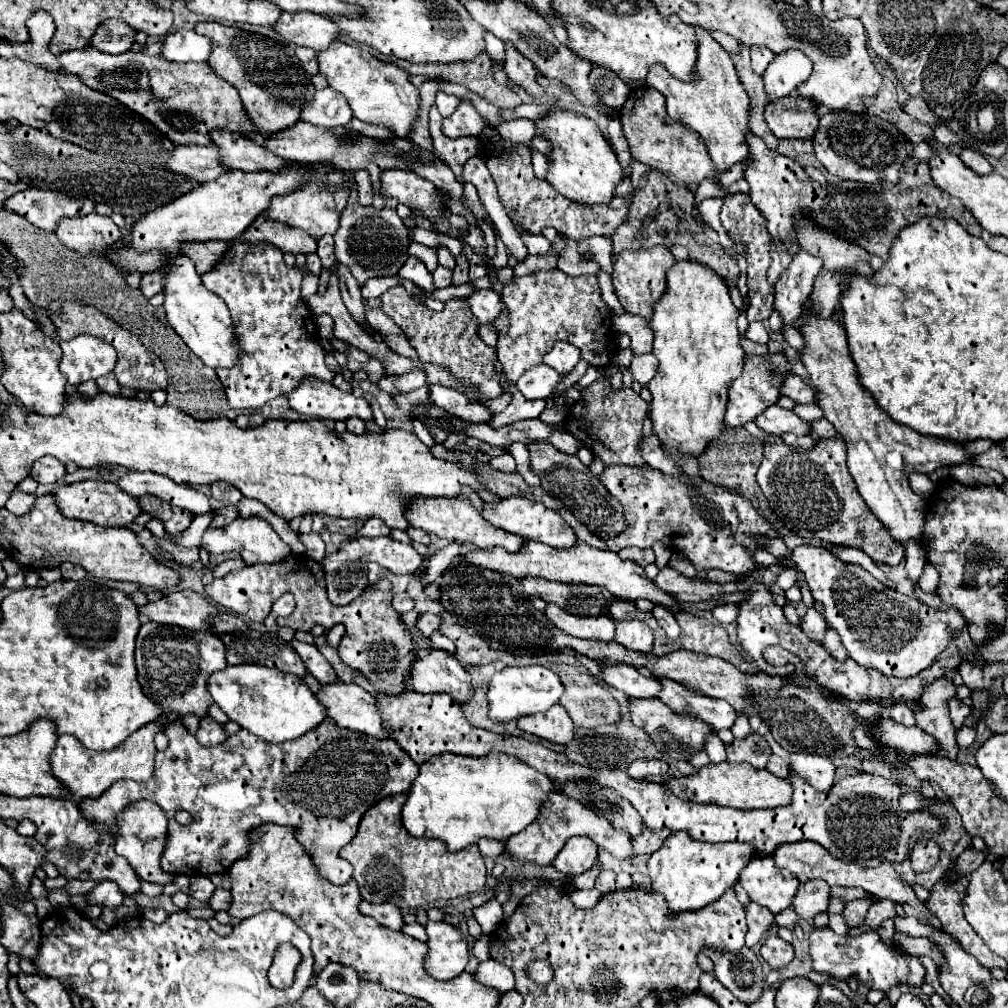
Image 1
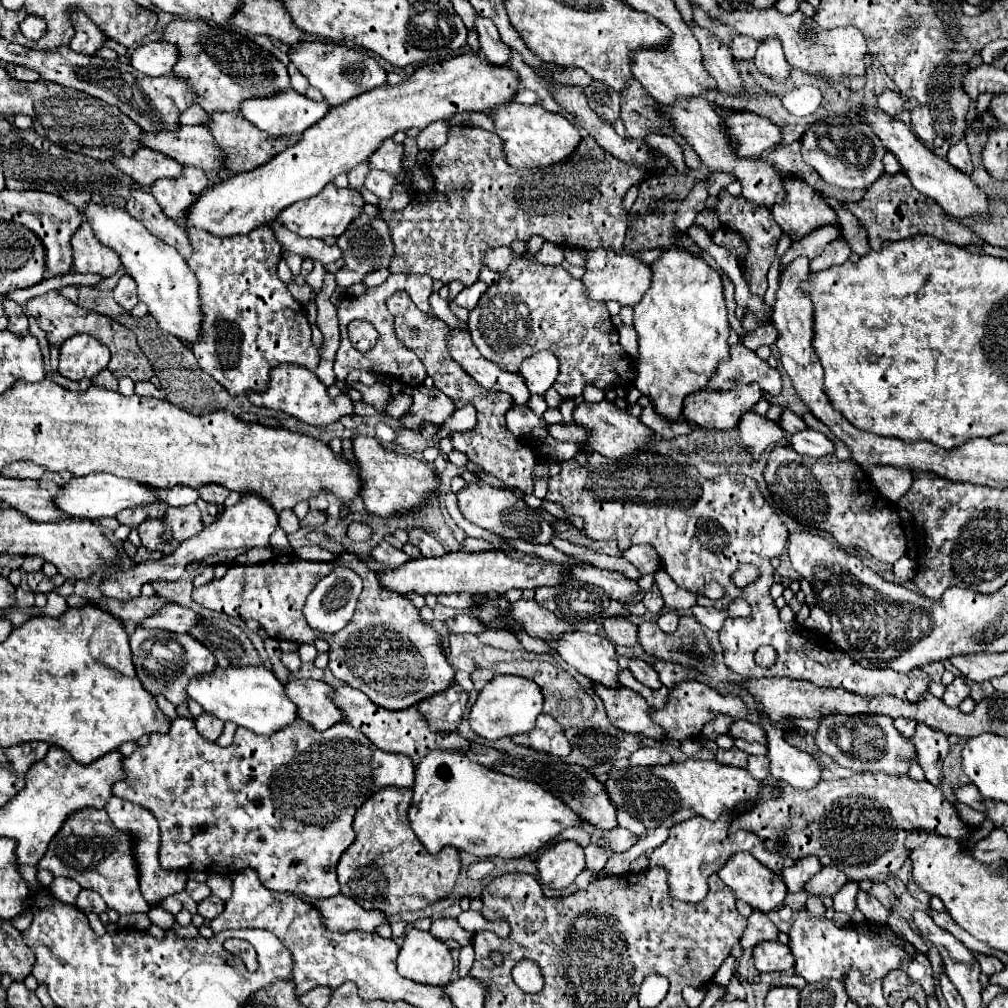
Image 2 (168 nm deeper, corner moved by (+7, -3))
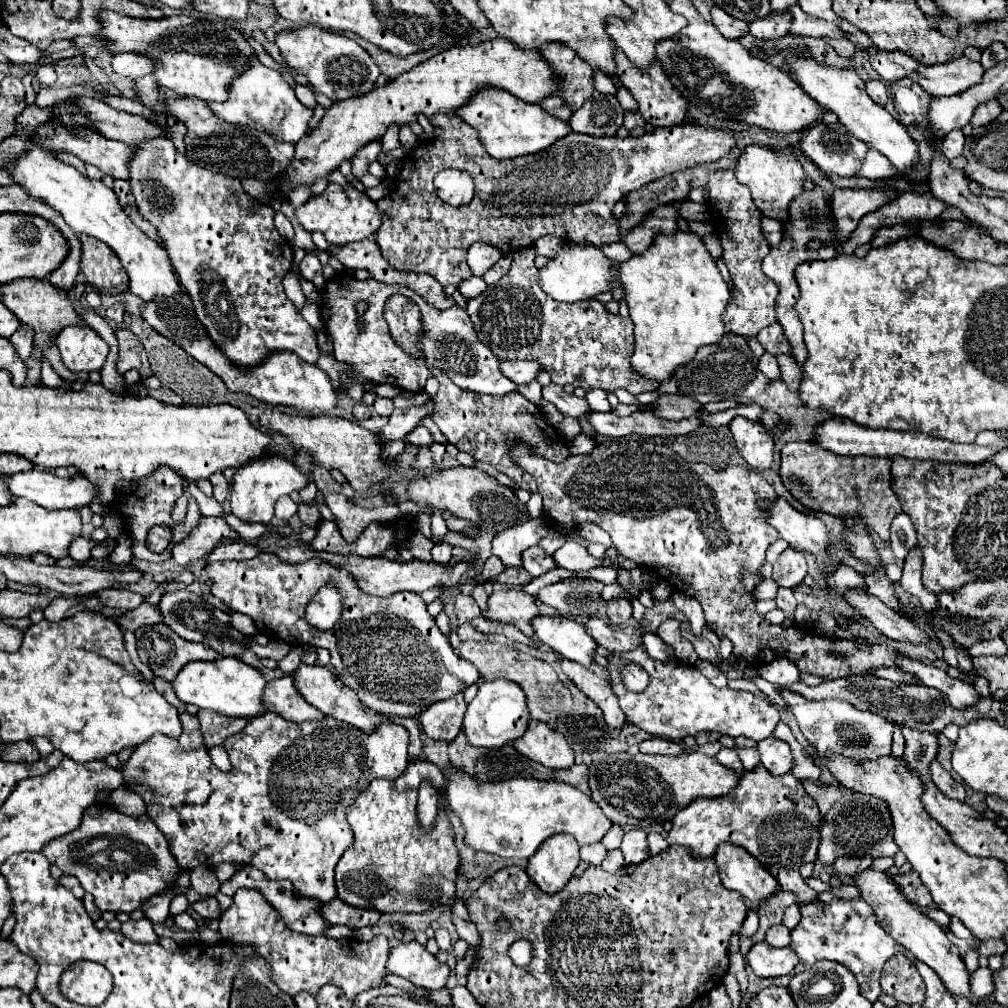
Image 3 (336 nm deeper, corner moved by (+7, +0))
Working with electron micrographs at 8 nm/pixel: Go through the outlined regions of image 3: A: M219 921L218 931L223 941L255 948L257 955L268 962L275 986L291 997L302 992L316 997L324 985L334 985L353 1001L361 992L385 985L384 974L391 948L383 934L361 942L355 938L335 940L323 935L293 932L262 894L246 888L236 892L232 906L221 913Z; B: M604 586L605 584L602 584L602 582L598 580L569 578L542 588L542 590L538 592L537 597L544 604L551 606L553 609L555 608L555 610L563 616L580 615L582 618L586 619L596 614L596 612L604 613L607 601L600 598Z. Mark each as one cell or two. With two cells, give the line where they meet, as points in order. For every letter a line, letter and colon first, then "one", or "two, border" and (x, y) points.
A: one
B: one

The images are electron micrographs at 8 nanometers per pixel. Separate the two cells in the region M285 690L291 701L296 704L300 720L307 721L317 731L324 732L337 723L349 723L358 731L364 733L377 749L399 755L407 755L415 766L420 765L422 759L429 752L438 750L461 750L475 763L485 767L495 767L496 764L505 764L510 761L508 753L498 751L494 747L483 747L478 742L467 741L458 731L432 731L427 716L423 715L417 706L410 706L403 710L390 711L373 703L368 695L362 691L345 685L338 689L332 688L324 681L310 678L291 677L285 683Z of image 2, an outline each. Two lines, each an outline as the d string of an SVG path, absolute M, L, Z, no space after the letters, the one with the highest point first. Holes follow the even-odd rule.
M291 677L285 690L296 704L300 720L307 721L317 731L324 732L337 723L346 722L340 707L332 699L334 688L324 681Z
M345 685L335 689L332 699L337 707L343 712L349 723L358 731L364 733L377 749L399 755L407 755L415 766L420 765L422 759L429 752L438 750L461 750L475 763L481 763L485 767L495 767L496 764L505 764L510 761L508 753L498 751L494 747L483 747L478 742L467 741L458 731L438 732L432 731L427 716L423 715L417 706L410 706L403 710L390 711L373 703L368 695L362 691Z

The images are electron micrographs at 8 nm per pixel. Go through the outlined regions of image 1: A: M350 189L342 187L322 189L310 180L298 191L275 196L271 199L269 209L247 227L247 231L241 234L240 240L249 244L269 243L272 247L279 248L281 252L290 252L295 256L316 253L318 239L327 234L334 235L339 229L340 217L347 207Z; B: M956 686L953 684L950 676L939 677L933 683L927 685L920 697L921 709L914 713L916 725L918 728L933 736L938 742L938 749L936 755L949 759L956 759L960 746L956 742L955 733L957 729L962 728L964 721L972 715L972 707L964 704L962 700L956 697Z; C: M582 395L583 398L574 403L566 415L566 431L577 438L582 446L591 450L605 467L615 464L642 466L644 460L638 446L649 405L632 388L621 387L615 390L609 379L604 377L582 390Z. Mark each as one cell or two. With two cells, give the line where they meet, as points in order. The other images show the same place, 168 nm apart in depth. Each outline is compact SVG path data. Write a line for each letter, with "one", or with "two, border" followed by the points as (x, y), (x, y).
A: two, border (264, 215), (279, 222), (298, 227), (317, 239)
B: two, border (955, 697), (952, 697), (947, 704), (950, 720), (956, 729)
C: one

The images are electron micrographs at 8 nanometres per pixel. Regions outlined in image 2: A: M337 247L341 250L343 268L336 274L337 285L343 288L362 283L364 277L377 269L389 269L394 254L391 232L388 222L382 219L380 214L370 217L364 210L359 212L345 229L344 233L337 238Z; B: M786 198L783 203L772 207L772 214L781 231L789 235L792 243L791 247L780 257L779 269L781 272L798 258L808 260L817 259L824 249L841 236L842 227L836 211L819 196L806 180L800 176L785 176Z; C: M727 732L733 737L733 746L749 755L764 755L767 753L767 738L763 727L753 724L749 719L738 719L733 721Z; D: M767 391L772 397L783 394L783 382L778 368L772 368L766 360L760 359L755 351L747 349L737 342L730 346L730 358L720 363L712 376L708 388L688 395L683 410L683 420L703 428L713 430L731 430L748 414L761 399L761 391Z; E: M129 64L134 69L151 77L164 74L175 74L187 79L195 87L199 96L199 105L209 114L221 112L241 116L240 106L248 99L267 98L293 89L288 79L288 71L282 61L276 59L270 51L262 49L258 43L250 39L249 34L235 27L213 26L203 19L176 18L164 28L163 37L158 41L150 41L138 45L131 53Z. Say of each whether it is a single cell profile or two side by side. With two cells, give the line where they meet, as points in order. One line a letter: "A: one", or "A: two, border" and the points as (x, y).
A: one
B: two, border (840, 230), (833, 225), (821, 226), (794, 242)
C: two, border (734, 739), (740, 737), (766, 744)
D: two, border (708, 388), (730, 387), (731, 382), (738, 378), (746, 383), (755, 382), (761, 390)
E: two, border (162, 40), (172, 42), (179, 49), (178, 59), (172, 67), (172, 72)

